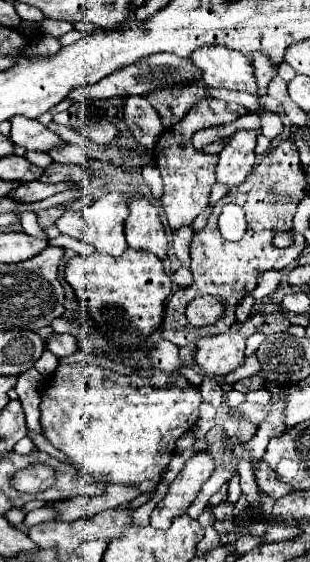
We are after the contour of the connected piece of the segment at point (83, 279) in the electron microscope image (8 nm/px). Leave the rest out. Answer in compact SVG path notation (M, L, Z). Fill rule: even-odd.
M128 247L120 257L94 251L88 257L76 255L70 259L64 273L84 307L98 321L102 333L110 335L112 347L134 349L140 339L148 337L162 323L164 301L172 293L172 281L156 255L134 251L132 247Z

